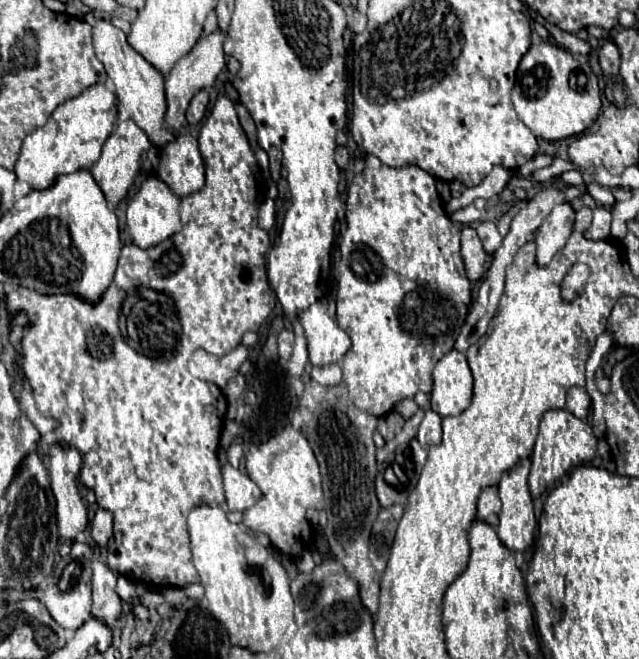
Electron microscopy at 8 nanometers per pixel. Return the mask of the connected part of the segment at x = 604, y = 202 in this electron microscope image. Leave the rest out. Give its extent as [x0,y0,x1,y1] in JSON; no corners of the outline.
[587,182,615,208]

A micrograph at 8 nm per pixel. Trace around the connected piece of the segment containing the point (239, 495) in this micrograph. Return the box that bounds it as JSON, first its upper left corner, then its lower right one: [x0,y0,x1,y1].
[223,464,261,512]

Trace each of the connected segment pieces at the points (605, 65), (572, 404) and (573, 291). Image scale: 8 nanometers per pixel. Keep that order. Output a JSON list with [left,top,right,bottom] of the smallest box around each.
[[599,44,621,74],[567,386,591,420],[563,264,587,300]]

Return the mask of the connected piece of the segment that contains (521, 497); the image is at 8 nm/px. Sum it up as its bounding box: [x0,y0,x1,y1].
[497,460,538,552]

